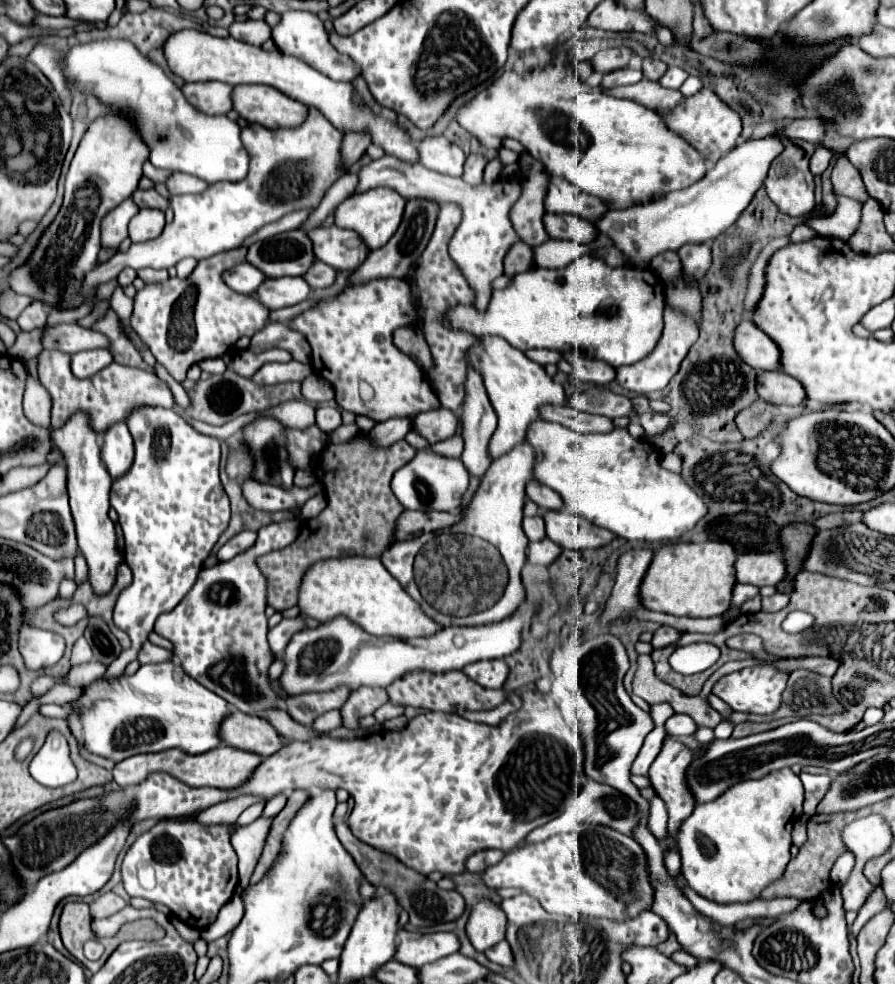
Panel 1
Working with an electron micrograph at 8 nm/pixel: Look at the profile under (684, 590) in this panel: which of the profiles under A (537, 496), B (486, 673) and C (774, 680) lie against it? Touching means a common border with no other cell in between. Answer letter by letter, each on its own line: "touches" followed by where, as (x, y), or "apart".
A: apart
B: apart
C: apart

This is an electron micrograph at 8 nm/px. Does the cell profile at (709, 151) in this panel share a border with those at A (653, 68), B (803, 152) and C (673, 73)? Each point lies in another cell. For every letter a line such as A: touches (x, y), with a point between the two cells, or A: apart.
A: touches (650, 79)
B: apart
C: touches (666, 86)

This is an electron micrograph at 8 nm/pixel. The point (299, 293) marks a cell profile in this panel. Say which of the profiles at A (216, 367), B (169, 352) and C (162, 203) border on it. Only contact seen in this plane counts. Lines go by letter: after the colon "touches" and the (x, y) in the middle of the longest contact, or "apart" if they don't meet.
A: apart
B: touches (262, 302)
C: apart

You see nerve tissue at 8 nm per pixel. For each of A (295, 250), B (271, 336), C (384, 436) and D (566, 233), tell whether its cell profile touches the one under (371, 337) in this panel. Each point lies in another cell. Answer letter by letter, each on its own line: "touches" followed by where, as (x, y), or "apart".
A: apart
B: touches (304, 337)
C: touches (395, 416)
D: apart

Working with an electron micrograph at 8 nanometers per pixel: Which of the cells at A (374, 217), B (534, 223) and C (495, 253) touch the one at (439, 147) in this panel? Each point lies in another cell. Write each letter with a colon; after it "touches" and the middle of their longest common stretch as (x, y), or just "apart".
A: apart
B: apart
C: touches (440, 173)

